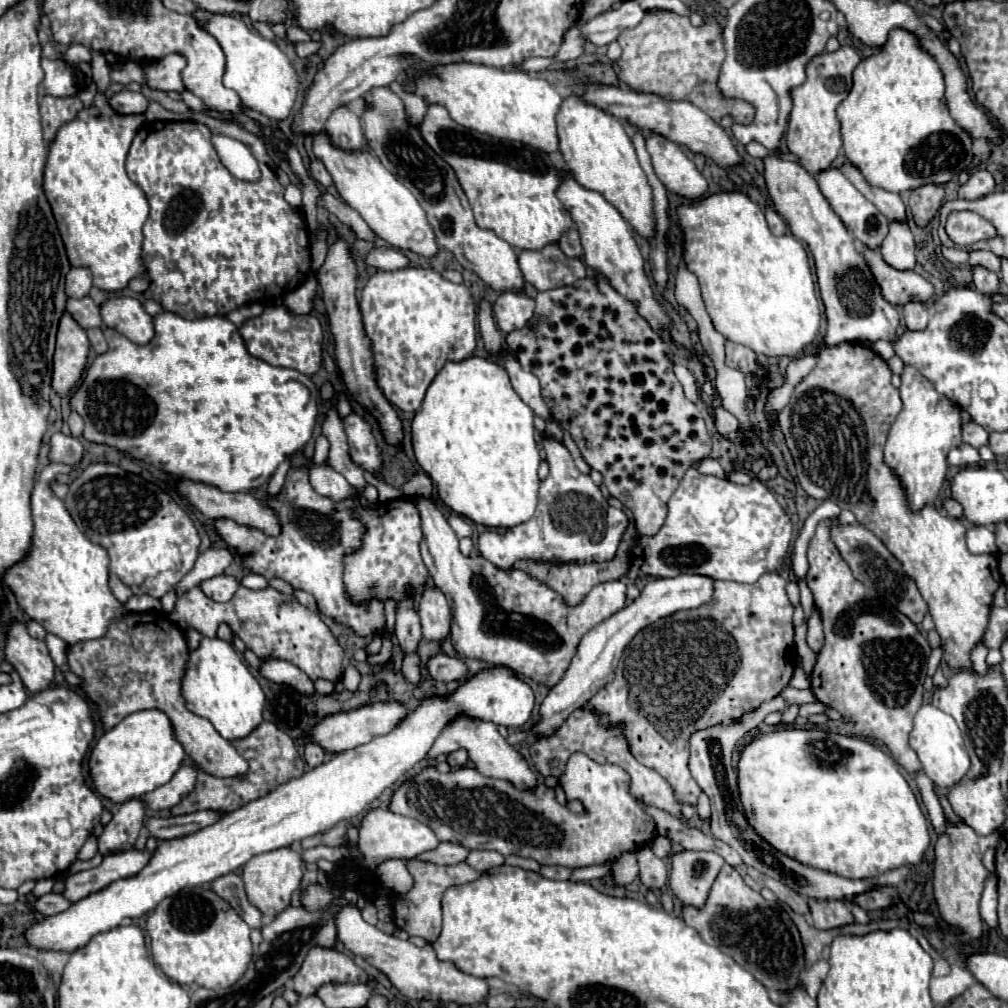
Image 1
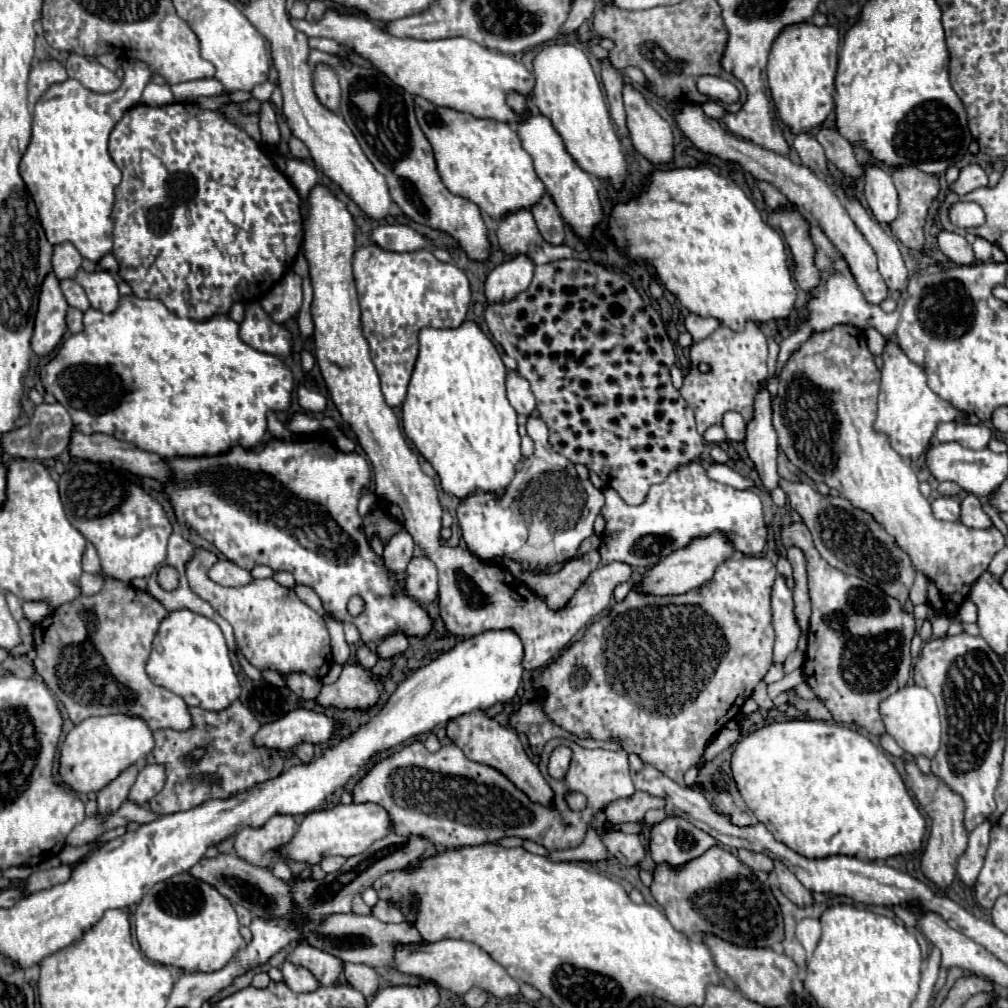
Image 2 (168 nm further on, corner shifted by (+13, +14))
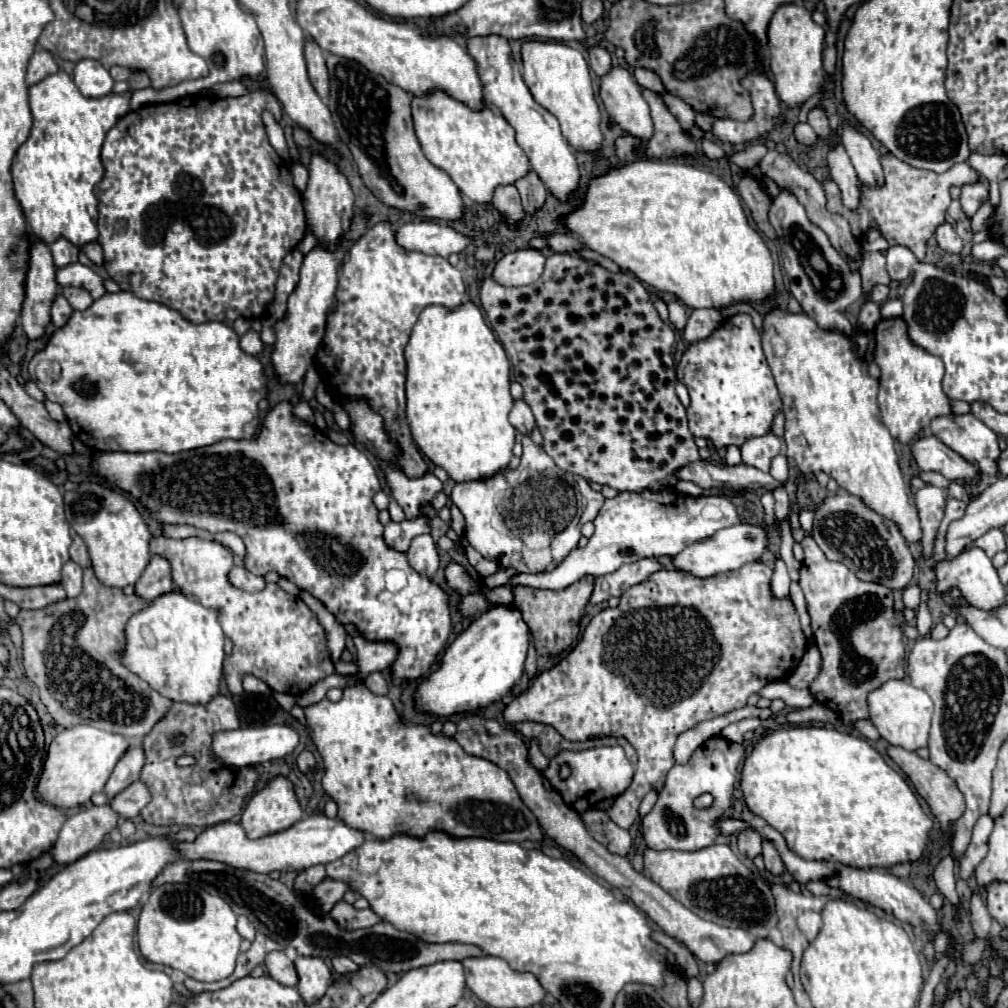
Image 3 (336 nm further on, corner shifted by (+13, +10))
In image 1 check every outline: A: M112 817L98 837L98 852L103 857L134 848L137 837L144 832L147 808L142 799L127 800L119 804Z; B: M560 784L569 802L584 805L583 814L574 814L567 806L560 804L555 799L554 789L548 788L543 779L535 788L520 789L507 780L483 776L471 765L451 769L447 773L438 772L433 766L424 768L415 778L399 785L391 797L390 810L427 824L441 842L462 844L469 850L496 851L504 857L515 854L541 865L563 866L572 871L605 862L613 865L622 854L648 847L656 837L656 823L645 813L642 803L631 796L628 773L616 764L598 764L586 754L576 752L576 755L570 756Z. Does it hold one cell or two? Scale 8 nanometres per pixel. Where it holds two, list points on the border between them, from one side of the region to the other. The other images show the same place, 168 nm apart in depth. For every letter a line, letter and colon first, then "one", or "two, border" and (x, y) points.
A: one
B: one

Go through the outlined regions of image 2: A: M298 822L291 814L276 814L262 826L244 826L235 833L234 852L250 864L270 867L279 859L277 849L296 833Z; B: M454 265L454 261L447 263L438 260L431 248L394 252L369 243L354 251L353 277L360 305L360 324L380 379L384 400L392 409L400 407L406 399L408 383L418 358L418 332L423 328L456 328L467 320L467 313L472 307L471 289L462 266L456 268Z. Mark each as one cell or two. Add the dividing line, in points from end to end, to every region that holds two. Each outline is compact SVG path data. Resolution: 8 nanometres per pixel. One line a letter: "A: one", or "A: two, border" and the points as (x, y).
A: one
B: one

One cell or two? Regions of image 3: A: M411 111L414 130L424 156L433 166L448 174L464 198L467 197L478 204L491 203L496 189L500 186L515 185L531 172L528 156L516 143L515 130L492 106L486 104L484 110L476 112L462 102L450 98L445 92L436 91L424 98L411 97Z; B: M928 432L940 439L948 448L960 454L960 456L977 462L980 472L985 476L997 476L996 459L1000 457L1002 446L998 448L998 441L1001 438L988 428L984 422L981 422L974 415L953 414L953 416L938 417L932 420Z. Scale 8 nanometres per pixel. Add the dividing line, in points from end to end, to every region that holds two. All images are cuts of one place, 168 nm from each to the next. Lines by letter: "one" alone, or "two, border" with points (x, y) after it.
A: one
B: one

